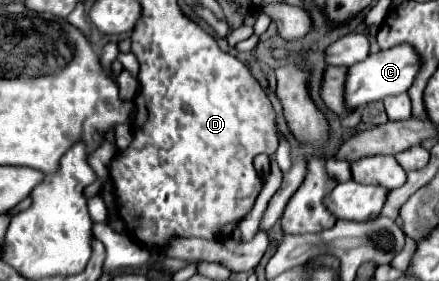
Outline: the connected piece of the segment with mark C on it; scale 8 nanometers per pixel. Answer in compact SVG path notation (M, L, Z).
M395 46L385 52L369 54L365 62L357 62L347 68L347 90L345 90L345 112L363 108L369 102L383 100L385 96L395 96L407 92L411 82L419 72L419 58L411 46Z

